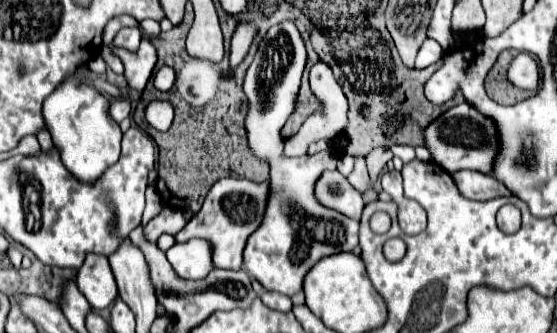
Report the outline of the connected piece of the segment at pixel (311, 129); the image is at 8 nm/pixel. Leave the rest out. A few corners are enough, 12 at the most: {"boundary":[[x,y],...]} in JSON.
{"boundary":[[325,62],[311,90],[325,112],[305,120],[287,146],[309,146],[347,128],[347,98]]}

